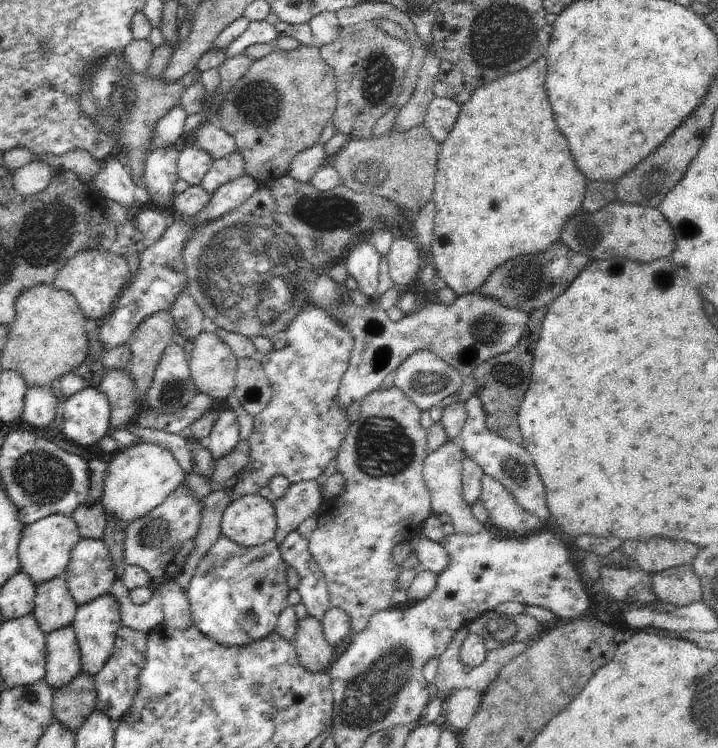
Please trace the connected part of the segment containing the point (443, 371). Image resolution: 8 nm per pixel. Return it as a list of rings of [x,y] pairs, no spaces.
[[[420,350],[413,353],[395,372],[394,387],[399,389],[420,411],[438,406],[462,386],[466,377],[444,363],[434,352]]]

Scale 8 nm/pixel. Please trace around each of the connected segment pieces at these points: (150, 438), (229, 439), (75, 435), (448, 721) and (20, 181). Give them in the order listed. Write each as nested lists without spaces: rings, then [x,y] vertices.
[[[131,424],[127,427],[127,430],[133,433],[139,442],[158,444],[164,450],[172,452],[186,474],[194,473],[196,465],[191,454],[192,448],[186,438],[164,431],[152,430],[152,428],[142,428],[136,424]]]
[[[226,409],[219,414],[214,427],[204,446],[212,454],[214,461],[227,456],[240,441],[240,426],[238,423],[237,412],[233,409]]]
[[[89,385],[77,394],[62,400],[64,413],[61,431],[66,440],[93,450],[110,430],[111,406],[104,392]]]
[[[472,687],[445,695],[446,716],[441,720],[443,726],[461,732],[476,717],[482,698],[483,694]]]
[[[34,160],[14,172],[14,189],[18,195],[28,197],[37,194],[48,187],[56,173],[55,167],[42,160]]]

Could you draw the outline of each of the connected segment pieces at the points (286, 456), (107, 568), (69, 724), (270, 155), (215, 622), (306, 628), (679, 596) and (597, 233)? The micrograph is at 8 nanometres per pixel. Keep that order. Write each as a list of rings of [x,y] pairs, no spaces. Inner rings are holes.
[[[310,300],[285,331],[286,346],[260,358],[271,385],[271,400],[262,413],[254,417],[254,431],[248,439],[251,454],[248,465],[238,474],[240,478],[232,488],[234,498],[256,495],[277,475],[284,476],[291,484],[322,478],[325,468],[332,459],[337,458],[351,426],[346,409],[340,409],[336,403],[340,382],[354,349],[355,341],[351,332],[336,317],[329,315],[325,308],[319,308]]]
[[[81,539],[71,553],[64,576],[78,606],[109,593],[115,582],[115,563],[102,539]]]
[[[81,671],[68,685],[53,690],[53,714],[55,722],[64,724],[70,731],[78,731],[87,717],[96,709],[97,693],[95,676]]]
[[[300,45],[298,48],[292,51],[284,51],[275,49],[267,56],[260,58],[253,62],[249,70],[236,82],[236,85],[232,88],[232,91],[225,96],[224,101],[221,103],[220,114],[220,126],[235,141],[237,150],[241,153],[245,163],[245,173],[252,176],[260,186],[272,187],[276,180],[290,173],[290,167],[292,160],[304,150],[314,147],[323,133],[324,127],[327,122],[332,121],[333,115],[336,113],[337,108],[337,89],[335,84],[335,75],[333,69],[324,62],[321,58],[321,50],[315,45]]]
[[[221,536],[200,560],[185,591],[193,625],[211,640],[227,646],[242,647],[269,636],[281,612],[289,606],[287,568],[274,540],[247,548]]]
[[[308,615],[298,623],[293,641],[299,662],[310,673],[328,670],[332,664],[332,647],[324,637],[323,623]]]
[[[692,564],[653,574],[653,592],[664,603],[688,607],[701,600],[701,583]]]
[[[614,200],[594,213],[585,212],[581,208],[561,229],[559,238],[573,252],[584,254],[594,261],[607,260],[611,257],[626,257],[640,263],[652,263],[660,258],[669,258],[674,252],[674,248],[676,248],[674,232],[668,220],[657,207],[622,203],[620,200]]]

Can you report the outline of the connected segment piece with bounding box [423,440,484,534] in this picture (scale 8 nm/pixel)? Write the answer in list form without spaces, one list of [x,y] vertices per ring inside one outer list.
[[[450,440],[446,442],[438,451],[428,454],[423,463],[423,478],[426,489],[431,497],[431,512],[436,516],[442,514],[450,515],[456,533],[473,534],[481,532],[484,524],[478,522],[471,512],[471,506],[463,498],[461,477],[463,474],[463,450],[458,448]]]

